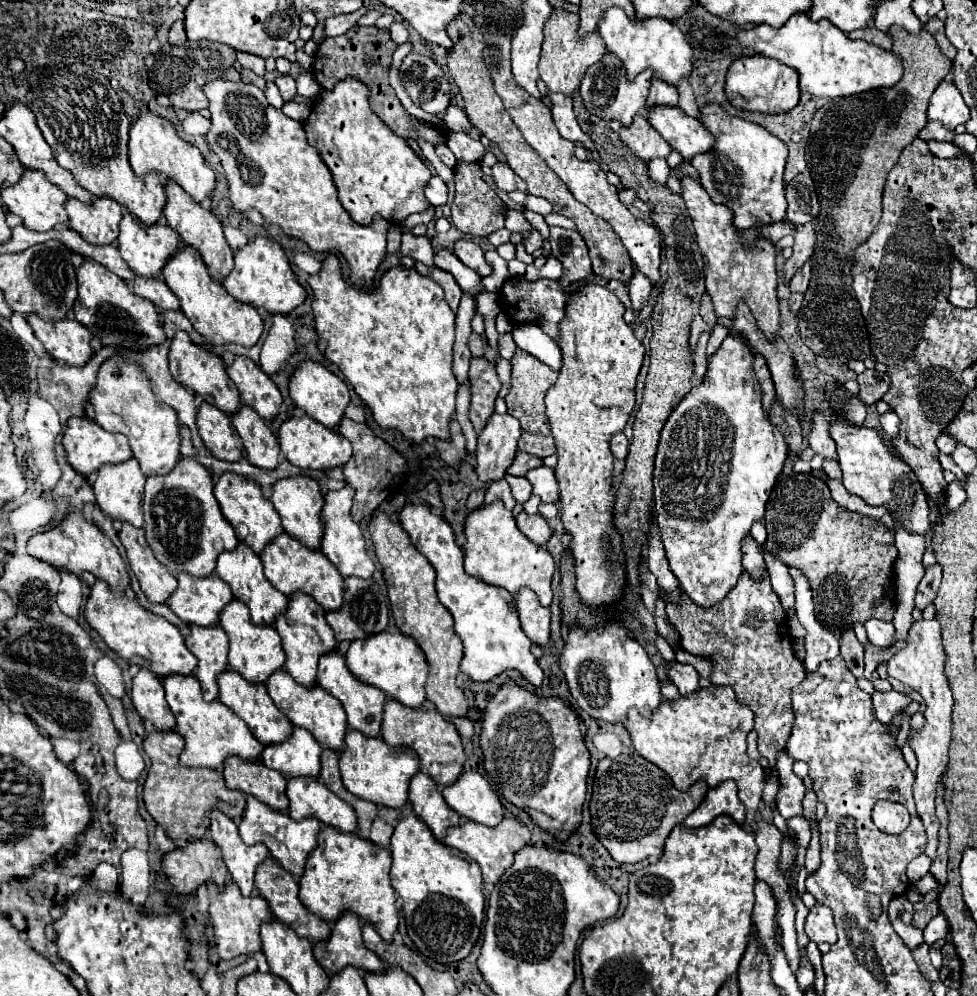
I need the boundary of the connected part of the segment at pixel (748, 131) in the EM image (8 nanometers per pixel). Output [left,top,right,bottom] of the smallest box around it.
[690,102,788,230]

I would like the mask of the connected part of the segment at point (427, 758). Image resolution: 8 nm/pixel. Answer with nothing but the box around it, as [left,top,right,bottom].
[382,700,466,786]

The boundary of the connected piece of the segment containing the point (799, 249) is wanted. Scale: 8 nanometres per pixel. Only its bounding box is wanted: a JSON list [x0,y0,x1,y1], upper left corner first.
[782,222,816,280]

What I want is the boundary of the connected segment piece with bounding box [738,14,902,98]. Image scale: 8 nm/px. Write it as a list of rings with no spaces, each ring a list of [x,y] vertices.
[[[794,14],[782,28],[760,24],[750,30],[740,30],[738,40],[742,46],[756,50],[768,58],[776,58],[782,64],[798,70],[800,90],[812,96],[842,98],[874,88],[888,88],[902,78],[902,60],[894,52],[868,44],[866,40],[850,40],[846,32],[840,32],[832,22],[812,22],[806,14]]]

